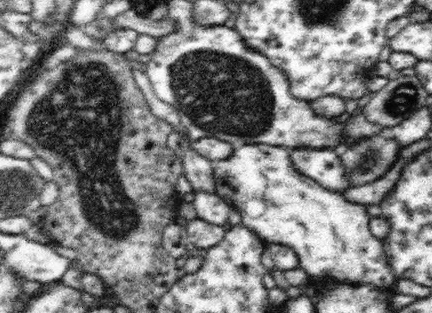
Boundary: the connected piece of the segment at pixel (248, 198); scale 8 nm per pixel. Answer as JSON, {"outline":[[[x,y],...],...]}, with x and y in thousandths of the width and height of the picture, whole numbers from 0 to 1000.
{"outline":[[[623,460],[542,463],[539,498],[495,514],[500,620],[556,674],[558,716],[569,719],[613,776],[653,780],[681,796],[694,863],[704,863],[718,904],[785,901],[787,907],[845,907],[856,927],[910,927],[921,885],[903,850],[889,780],[854,732],[856,690],[847,655],[801,639],[787,613],[750,601],[729,575],[694,556],[676,514],[671,479]]]}

